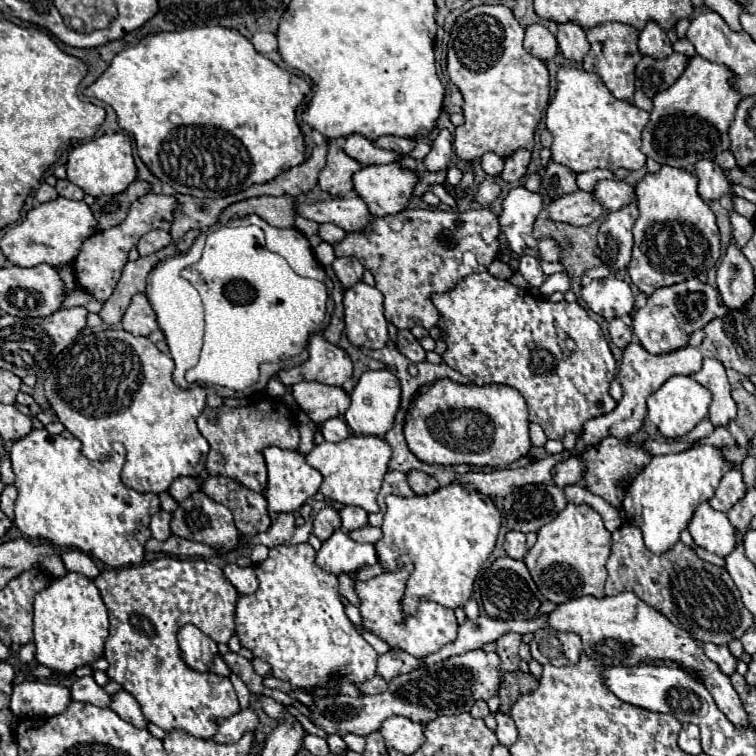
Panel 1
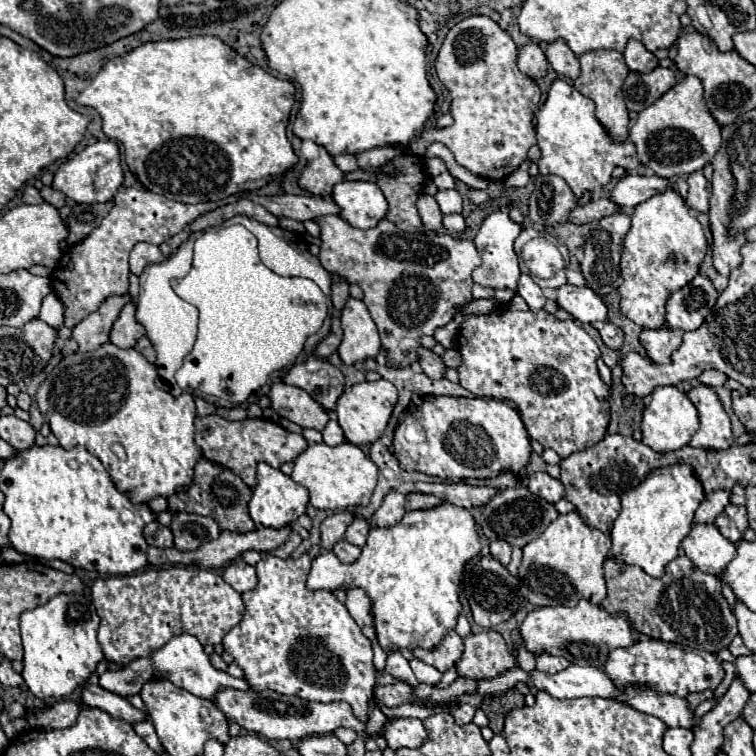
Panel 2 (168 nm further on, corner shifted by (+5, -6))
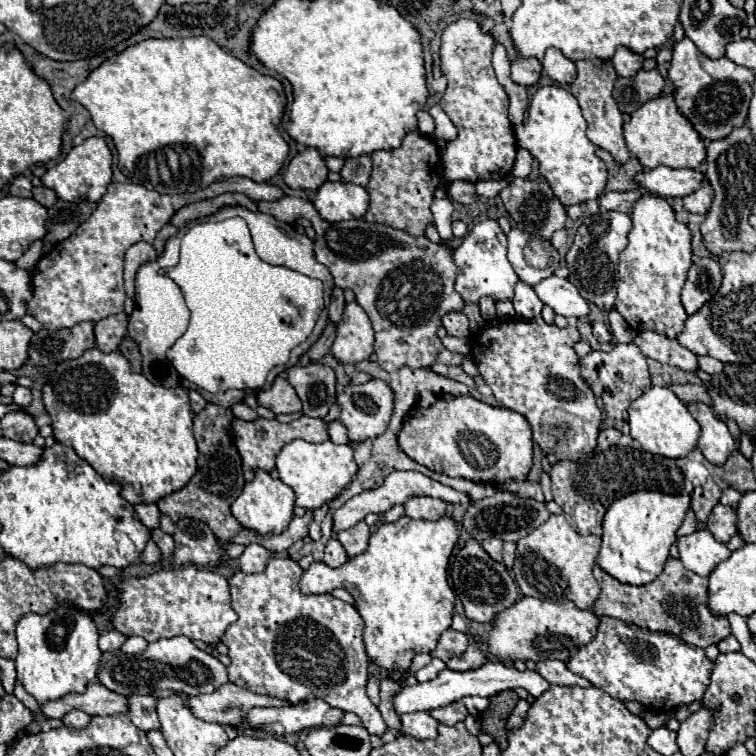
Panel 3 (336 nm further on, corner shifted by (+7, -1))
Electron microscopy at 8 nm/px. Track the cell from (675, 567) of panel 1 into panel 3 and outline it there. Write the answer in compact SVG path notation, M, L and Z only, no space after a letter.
M668 558L664 572L650 584L632 586L622 584L600 566L594 566L594 576L602 588L596 604L592 606L594 614L610 616L624 620L628 624L636 624L650 632L664 632L682 638L688 644L706 648L710 644L718 644L726 636L730 636L730 622L726 616L716 616L708 606L708 578L694 574L684 568L680 558Z

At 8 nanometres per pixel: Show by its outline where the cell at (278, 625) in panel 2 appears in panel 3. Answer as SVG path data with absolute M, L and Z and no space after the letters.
M272 556L264 572L236 572L228 580L232 592L232 608L238 614L238 620L230 624L222 636L222 642L228 646L228 656L232 660L232 664L228 666L230 682L256 694L268 694L292 702L322 698L332 708L354 712L370 734L382 736L388 726L384 724L380 710L366 696L370 658L362 640L364 622L352 604L342 602L332 594L302 594L298 586L302 572L304 570L298 566L296 560Z

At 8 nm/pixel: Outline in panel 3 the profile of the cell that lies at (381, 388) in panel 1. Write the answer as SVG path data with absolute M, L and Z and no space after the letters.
M372 378L366 384L348 384L344 392L338 394L338 406L340 406L340 422L348 428L350 442L362 442L366 438L376 438L384 434L388 428L392 410L394 410L394 390L388 382Z

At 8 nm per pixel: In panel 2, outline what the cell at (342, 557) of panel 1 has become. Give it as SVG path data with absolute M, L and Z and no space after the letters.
M440 503L434 509L408 511L404 515L404 519L394 527L372 529L366 545L362 549L362 555L350 565L340 563L332 551L326 555L318 555L312 561L312 569L310 569L306 587L310 591L318 591L318 589L336 591L336 589L362 587L374 603L374 607L372 607L374 629L376 629L378 643L386 653L400 651L400 649L412 651L416 647L432 649L456 625L456 619L462 611L462 605L458 599L460 577L462 577L464 565L478 553L480 553L480 539L476 533L476 523L474 523L472 513L468 509L456 507L452 503Z

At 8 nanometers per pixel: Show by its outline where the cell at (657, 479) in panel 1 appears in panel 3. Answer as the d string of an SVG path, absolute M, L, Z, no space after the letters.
M640 490L618 498L606 510L602 528L602 548L598 554L598 566L624 584L650 584L666 564L670 546L676 542L676 530L682 526L686 512L690 510L688 494L664 494Z

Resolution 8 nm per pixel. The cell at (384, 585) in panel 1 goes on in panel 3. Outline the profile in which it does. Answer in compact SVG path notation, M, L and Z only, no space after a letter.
M432 660L432 664L428 664L428 666L424 666L424 668L420 668L418 672L416 672L416 678L418 678L418 682L428 682L428 680L432 680L432 678L436 678L438 676L438 672L440 670L444 670L446 668L446 664L442 662L442 660Z

